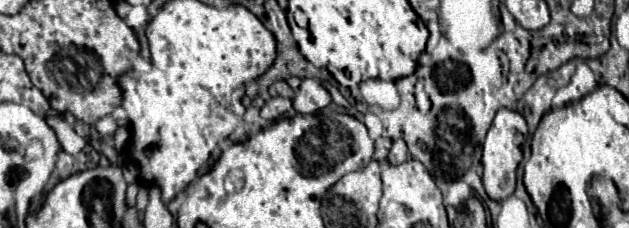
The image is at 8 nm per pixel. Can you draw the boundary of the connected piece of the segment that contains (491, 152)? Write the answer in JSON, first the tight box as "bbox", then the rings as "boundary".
{"bbox":[482,108,528,202],"boundary":[[[500,108],[494,116],[494,122],[484,138],[484,146],[482,146],[482,166],[484,166],[484,176],[482,176],[482,182],[484,182],[484,190],[486,194],[500,202],[504,200],[506,196],[512,196],[514,194],[514,188],[516,188],[516,166],[518,162],[522,160],[522,148],[520,148],[520,142],[518,142],[518,136],[528,132],[526,128],[526,120],[520,112],[514,112],[510,108]]]}

